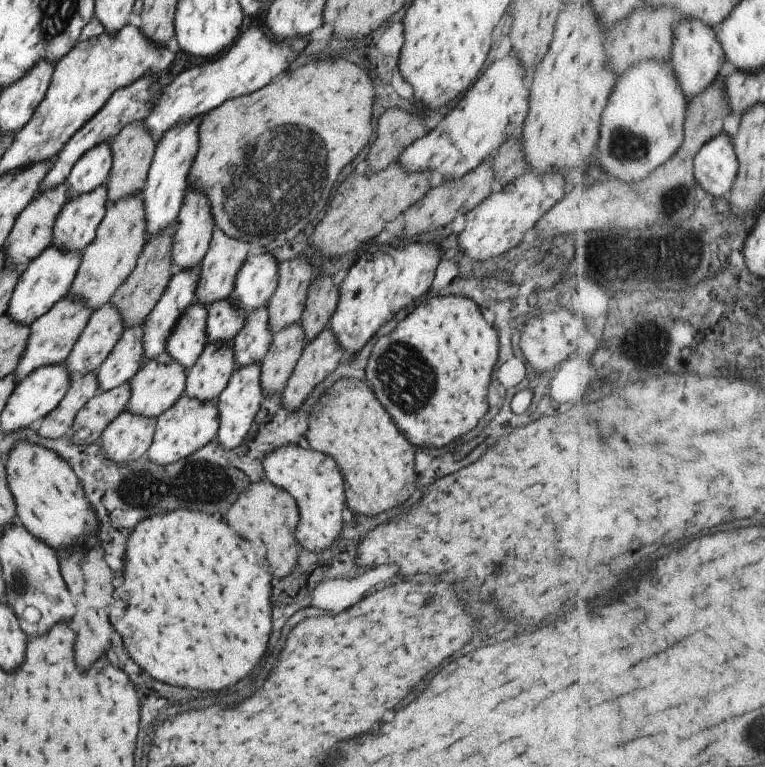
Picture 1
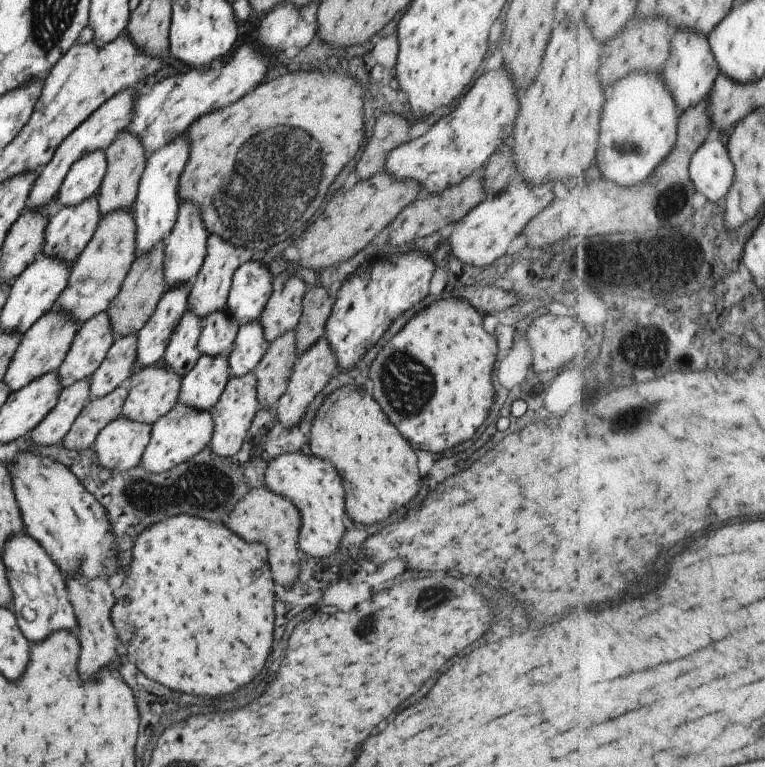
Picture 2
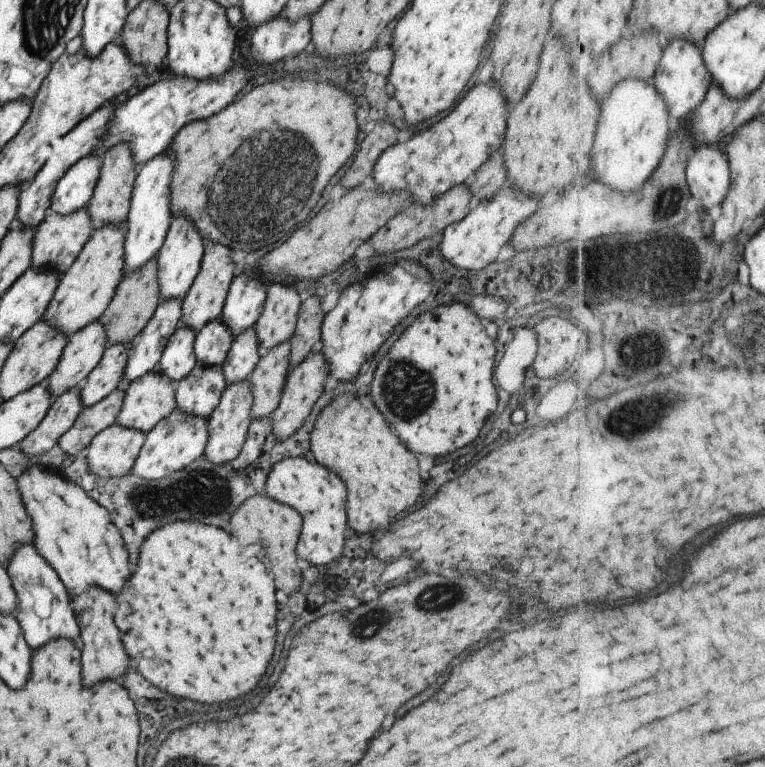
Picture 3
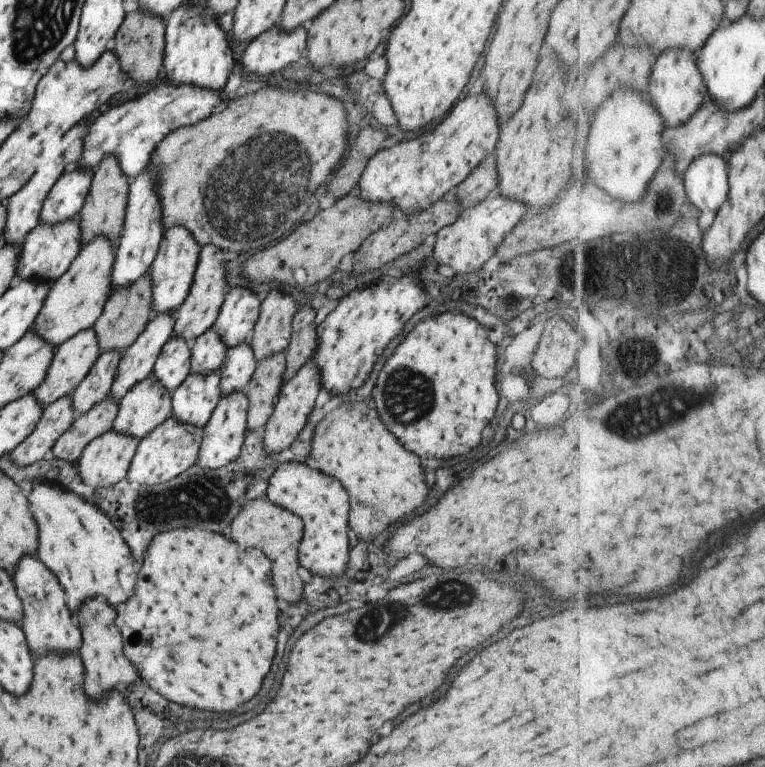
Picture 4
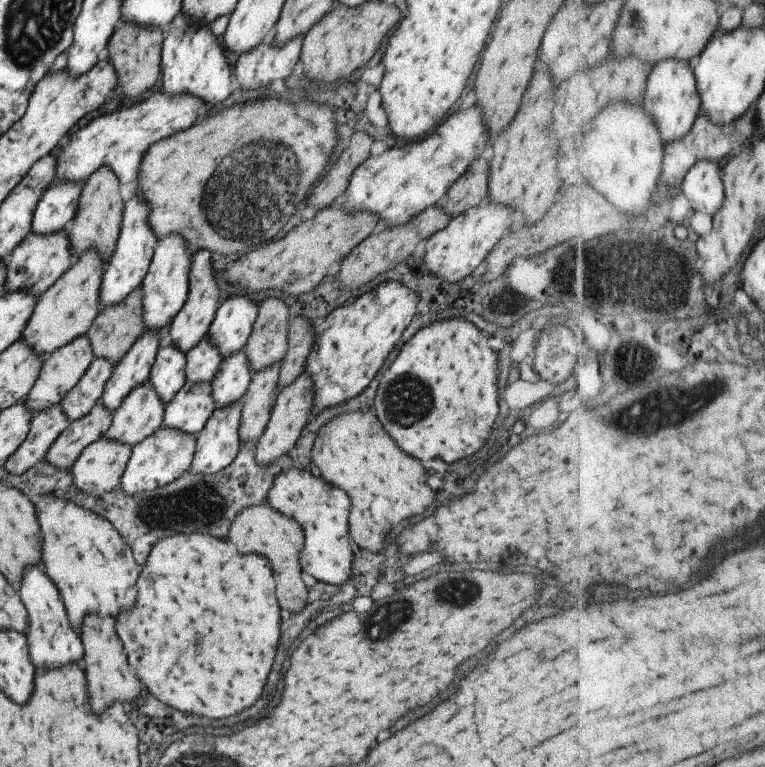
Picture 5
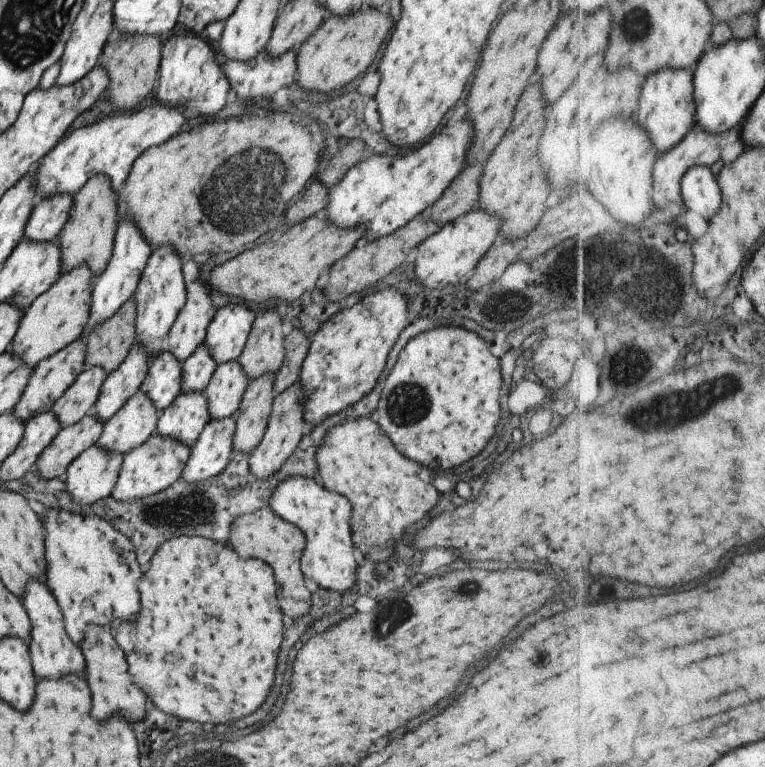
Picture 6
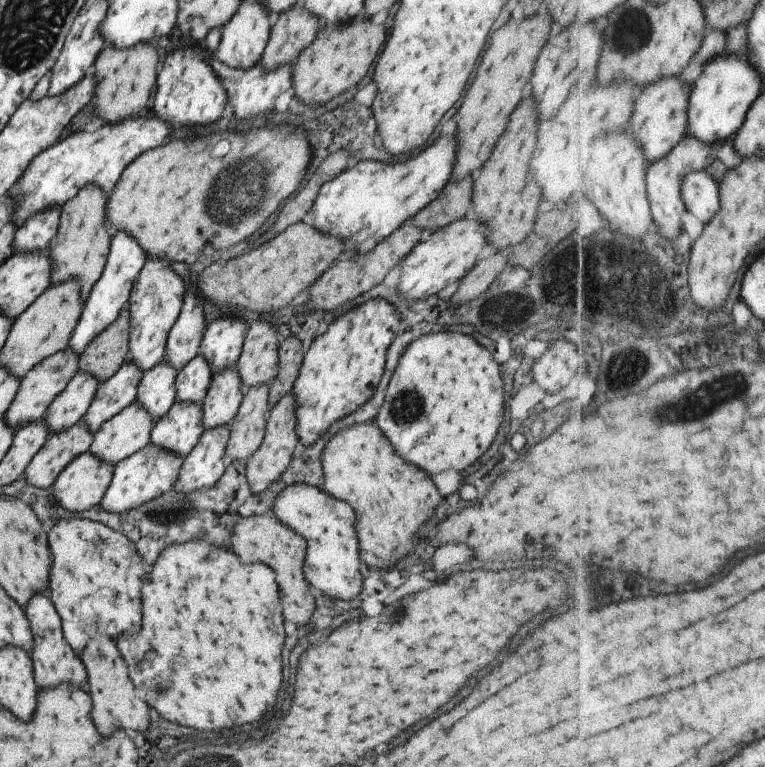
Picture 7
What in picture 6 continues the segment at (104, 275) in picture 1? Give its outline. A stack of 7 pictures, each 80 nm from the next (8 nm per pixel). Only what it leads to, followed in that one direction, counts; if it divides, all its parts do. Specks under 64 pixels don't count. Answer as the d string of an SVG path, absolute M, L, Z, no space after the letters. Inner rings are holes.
M87 265L61 273L60 277L23 310L17 332L8 346L9 352L33 368L41 359L55 354L70 342L81 337L90 315L94 279Z

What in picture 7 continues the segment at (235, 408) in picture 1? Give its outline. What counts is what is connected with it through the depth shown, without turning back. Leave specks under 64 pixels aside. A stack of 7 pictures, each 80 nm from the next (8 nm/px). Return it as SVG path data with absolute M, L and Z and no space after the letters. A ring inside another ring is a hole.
M228 425L218 426L212 429L205 429L197 439L195 446L189 454L184 456L173 489L177 493L193 493L197 489L209 489L213 486L224 471L226 459L224 450L228 441Z

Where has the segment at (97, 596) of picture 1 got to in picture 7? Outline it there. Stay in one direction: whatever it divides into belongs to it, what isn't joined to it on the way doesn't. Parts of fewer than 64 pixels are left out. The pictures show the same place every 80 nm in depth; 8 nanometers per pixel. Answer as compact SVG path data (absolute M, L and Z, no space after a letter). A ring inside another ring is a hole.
M97 634L95 638L90 638L86 642L79 657L86 670L84 689L93 700L91 718L95 716L95 728L99 730L99 734L109 736L115 728L135 730L135 732L145 730L149 724L149 706L137 696L116 643L107 636Z

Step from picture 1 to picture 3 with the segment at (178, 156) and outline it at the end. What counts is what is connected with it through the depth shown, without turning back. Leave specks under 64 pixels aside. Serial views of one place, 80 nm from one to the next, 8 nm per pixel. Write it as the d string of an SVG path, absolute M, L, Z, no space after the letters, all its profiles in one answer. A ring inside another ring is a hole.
M167 150L156 154L138 168L132 184L129 210L124 220L124 270L123 275L136 271L141 265L155 257L167 234L171 219L170 182L174 160Z

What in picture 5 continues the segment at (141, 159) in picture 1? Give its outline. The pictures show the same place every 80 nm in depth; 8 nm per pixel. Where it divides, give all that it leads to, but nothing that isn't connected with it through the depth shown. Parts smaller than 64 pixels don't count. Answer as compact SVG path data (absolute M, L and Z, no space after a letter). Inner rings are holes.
M108 166L99 167L90 174L83 182L74 217L66 228L72 261L87 249L95 249L107 262L116 245L125 201L119 181Z

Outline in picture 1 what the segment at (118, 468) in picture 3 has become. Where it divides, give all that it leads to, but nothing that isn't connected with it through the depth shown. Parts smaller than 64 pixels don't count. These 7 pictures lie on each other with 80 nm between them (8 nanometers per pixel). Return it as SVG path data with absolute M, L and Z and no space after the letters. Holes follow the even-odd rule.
M121 411L100 434L104 455L116 463L137 460L146 454L155 425L156 418Z

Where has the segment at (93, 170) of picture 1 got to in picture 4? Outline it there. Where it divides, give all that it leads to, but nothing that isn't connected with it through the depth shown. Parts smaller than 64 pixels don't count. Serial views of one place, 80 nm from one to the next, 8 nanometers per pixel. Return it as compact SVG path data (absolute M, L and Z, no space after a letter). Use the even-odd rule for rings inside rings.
M68 168L53 183L41 205L38 223L54 225L77 216L86 199L92 171Z

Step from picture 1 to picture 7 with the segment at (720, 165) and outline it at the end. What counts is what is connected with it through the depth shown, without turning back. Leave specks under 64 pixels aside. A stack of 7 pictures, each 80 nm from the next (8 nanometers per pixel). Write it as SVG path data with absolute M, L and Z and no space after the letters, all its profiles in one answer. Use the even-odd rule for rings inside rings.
M705 169L695 171L682 182L682 197L687 203L688 212L691 212L705 225L711 222L721 208L721 183L715 182L715 178Z

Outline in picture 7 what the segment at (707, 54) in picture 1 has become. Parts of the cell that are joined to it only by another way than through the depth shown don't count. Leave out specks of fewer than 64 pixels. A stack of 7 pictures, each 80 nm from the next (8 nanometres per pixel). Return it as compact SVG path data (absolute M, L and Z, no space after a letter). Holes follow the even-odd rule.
M679 75L663 77L661 81L651 83L640 91L635 114L632 114L631 131L642 144L649 165L666 157L689 133L690 94L685 80Z

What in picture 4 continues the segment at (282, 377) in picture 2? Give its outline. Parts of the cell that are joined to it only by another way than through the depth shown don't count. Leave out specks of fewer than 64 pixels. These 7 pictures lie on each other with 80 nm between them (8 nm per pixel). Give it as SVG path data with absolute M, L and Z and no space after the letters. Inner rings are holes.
M285 350L279 351L262 361L256 361L251 378L242 390L248 400L246 432L263 430L271 416L283 383L282 374L286 363L284 352Z

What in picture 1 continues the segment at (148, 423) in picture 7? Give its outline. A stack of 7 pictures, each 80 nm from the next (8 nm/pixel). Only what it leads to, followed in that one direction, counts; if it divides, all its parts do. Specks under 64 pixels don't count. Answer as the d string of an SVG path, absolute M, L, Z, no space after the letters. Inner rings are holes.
M163 349L155 358L147 360L128 381L130 397L125 411L147 418L157 418L182 395L185 379L184 368Z

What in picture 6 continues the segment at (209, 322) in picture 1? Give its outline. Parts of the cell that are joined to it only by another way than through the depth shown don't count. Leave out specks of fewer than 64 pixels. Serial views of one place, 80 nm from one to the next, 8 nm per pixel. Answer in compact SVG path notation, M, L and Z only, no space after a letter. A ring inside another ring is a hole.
M201 343L183 361L180 390L183 394L199 391L209 382L216 364L209 354L208 348Z

